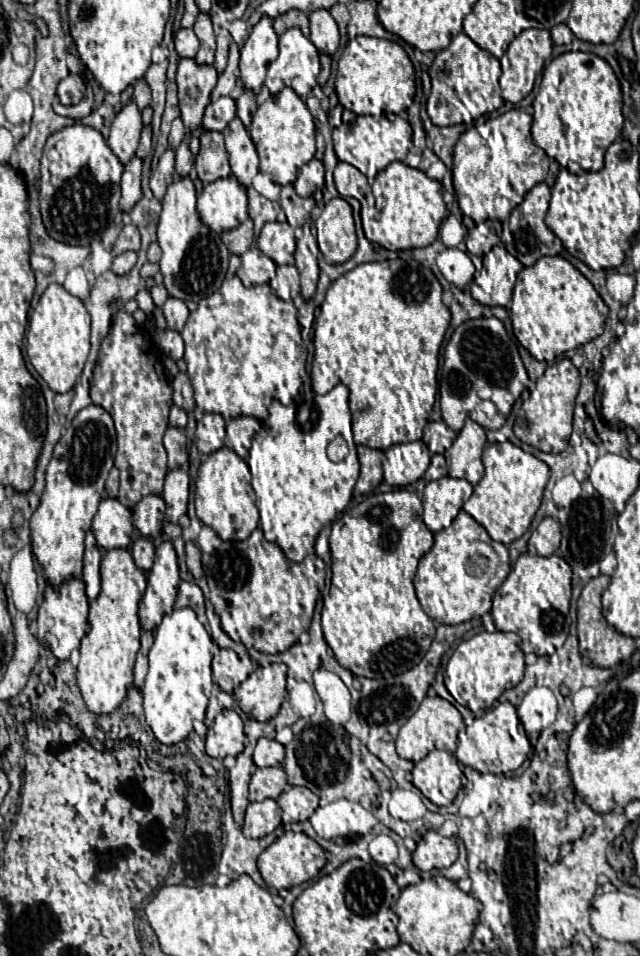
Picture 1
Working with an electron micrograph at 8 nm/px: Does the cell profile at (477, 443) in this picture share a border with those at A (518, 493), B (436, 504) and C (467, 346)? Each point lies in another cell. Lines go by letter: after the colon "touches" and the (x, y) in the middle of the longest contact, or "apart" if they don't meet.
A: touches (482, 465)
B: touches (460, 478)
C: touches (474, 421)

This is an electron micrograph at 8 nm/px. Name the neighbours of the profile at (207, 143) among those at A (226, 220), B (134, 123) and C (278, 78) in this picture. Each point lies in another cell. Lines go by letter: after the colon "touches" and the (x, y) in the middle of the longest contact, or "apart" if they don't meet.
A: touches (217, 179)
B: apart
C: apart

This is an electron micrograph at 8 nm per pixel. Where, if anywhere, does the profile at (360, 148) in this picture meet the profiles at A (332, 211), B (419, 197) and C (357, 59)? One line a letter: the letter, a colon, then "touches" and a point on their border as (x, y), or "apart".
A: apart
B: touches (386, 167)
C: touches (381, 115)

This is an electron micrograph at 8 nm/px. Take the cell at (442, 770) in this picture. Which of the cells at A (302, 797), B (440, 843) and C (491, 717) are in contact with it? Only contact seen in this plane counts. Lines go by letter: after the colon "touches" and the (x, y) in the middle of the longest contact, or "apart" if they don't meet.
A: apart
B: apart
C: touches (455, 758)

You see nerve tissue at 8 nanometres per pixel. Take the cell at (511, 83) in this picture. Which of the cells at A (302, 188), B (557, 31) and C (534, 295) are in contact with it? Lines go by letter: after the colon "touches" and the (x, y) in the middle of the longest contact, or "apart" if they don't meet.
A: apart
B: touches (551, 37)
C: apart

